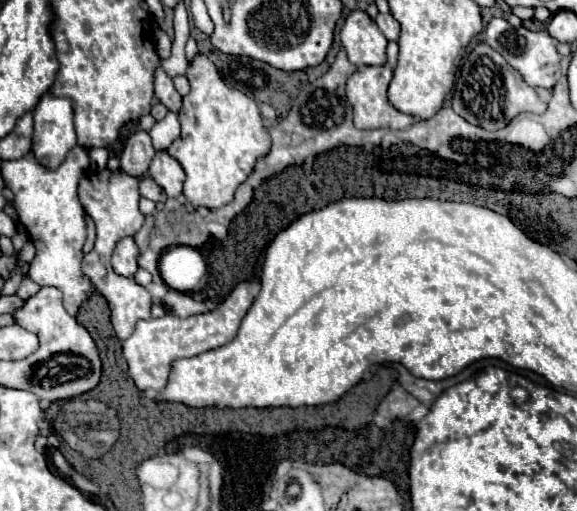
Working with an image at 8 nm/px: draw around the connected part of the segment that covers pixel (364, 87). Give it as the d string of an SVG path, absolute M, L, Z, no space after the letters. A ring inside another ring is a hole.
M359 66L357 72L349 76L349 80L347 80L347 98L351 100L351 106L353 106L355 128L361 128L361 130L373 130L373 128L407 130L407 128L413 126L413 122L415 122L413 116L403 114L403 112L395 110L389 104L387 88L389 88L391 76L393 76L393 70L389 66Z

